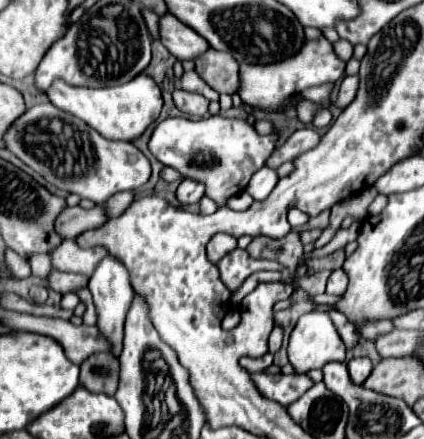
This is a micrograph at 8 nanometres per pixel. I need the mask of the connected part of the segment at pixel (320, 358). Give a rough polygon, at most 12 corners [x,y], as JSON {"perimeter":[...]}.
{"perimeter":[[329,314],[301,316],[289,338],[297,374],[345,362]]}

